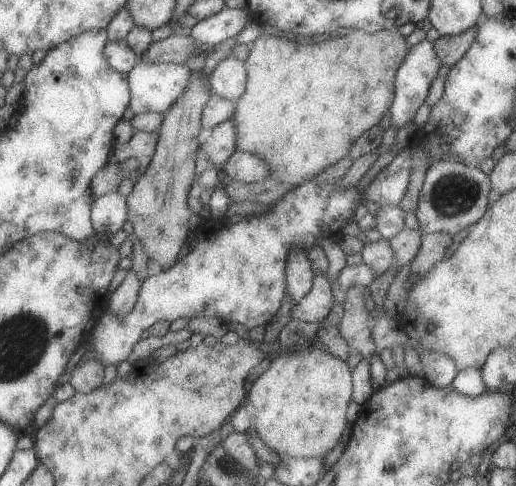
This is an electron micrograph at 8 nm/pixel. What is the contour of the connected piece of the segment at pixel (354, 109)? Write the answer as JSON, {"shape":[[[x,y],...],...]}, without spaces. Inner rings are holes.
{"shape":[[[398,28],[376,33],[350,29],[326,43],[314,43],[317,42],[310,39],[296,42],[265,33],[254,42],[247,61],[249,84],[235,116],[239,150],[266,159],[272,167],[272,177],[294,188],[320,177],[341,162],[362,135],[380,123],[393,106],[394,75],[408,53],[406,37],[400,35]]]}

